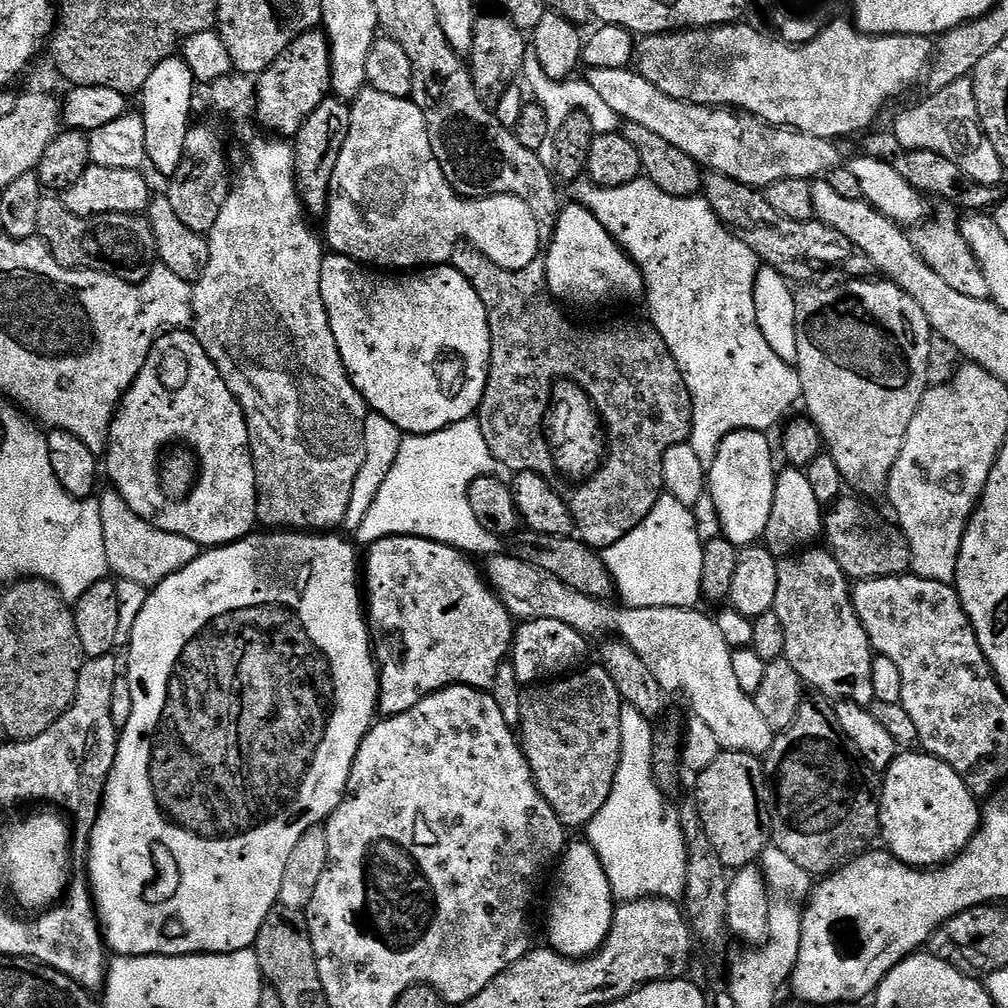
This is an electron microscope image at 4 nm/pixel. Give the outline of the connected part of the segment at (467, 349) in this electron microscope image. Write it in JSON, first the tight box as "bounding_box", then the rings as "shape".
{"bounding_box":[320,254,494,436],"shape":[[[328,254],[322,262],[320,289],[322,290],[322,302],[326,306],[328,325],[334,334],[334,342],[338,346],[338,354],[342,358],[353,386],[359,390],[360,396],[372,412],[384,415],[404,434],[414,436],[424,436],[431,432],[441,431],[443,428],[450,427],[451,424],[470,419],[479,413],[488,381],[488,363],[492,353],[491,338],[494,334],[488,324],[490,313],[482,302],[482,298],[478,298],[474,286],[459,270],[451,266],[429,266],[423,270],[409,271],[407,274],[385,274],[380,270],[369,270],[365,265],[351,260],[348,256]]]}

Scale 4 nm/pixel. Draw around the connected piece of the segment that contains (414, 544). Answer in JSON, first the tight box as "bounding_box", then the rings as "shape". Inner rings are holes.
{"bounding_box":[362,536,514,717],"shape":[[[388,536],[380,541],[374,541],[367,549],[368,561],[362,564],[362,580],[366,585],[366,619],[370,629],[370,635],[374,645],[374,659],[379,665],[378,679],[380,682],[380,695],[378,708],[385,717],[397,716],[422,702],[433,692],[441,692],[444,688],[450,688],[454,684],[462,684],[470,688],[481,690],[491,689],[495,675],[501,663],[509,655],[514,639],[514,620],[504,603],[495,592],[491,591],[485,577],[471,564],[463,551],[450,545],[440,544],[438,541],[427,540],[418,536]]]}

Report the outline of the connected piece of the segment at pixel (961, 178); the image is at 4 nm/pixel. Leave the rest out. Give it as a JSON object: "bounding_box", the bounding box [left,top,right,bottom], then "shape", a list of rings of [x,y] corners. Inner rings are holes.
{"bounding_box":[862,131,1002,214],"shape":[[[869,131],[863,137],[863,139],[865,138],[864,148],[862,148],[863,155],[892,164],[894,170],[919,193],[933,192],[936,196],[945,196],[946,199],[953,200],[958,207],[965,208],[964,212],[968,214],[984,214],[1000,204],[1002,194],[1000,194],[999,187],[974,182],[974,178],[970,178],[970,174],[966,174],[966,170],[962,170],[962,166],[954,166],[954,162],[950,162],[950,158],[942,158],[942,154],[934,154],[934,150],[908,150],[898,142],[895,131],[876,131]]]}

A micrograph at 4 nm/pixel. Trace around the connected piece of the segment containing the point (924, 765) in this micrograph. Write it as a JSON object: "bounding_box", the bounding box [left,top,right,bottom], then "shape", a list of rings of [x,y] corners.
{"bounding_box":[880,750,982,870],"shape":[[[904,750],[897,755],[896,761],[883,773],[882,791],[880,794],[880,836],[882,840],[888,843],[885,844],[887,851],[899,858],[903,864],[908,864],[911,868],[919,868],[921,870],[947,864],[948,861],[953,860],[955,856],[960,855],[960,853],[964,851],[964,847],[976,837],[976,831],[980,829],[981,823],[982,808],[978,803],[977,797],[973,796],[972,791],[964,785],[960,775],[958,775],[951,766],[946,762],[942,762],[936,756],[929,756],[928,753],[923,750]]]}

